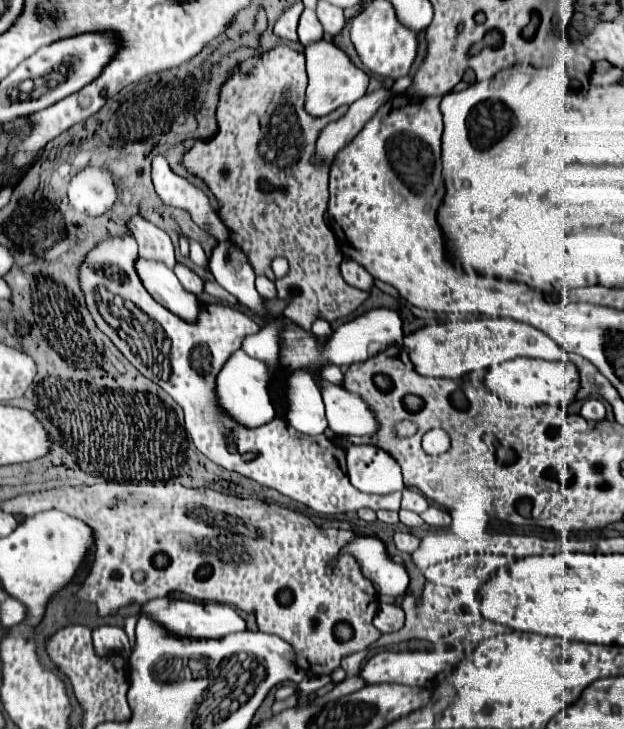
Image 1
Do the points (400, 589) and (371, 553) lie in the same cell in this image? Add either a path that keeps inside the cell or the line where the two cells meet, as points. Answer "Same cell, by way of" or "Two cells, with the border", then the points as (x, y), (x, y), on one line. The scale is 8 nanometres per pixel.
Same cell, by way of (390, 583), (383, 574)

